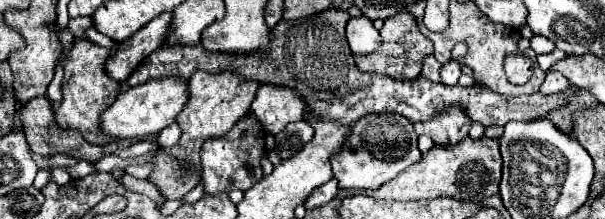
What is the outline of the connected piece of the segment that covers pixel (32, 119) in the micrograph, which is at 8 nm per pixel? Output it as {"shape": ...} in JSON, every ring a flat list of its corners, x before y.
{"shape":[[45,95,31,99,19,115,21,115,23,131,27,135,27,143,31,145,33,153,37,153,37,155,57,155,57,153,61,153,61,155,71,155,75,159,85,159,89,163,97,163,103,157,103,147,95,147,95,145,87,143,83,139,83,135,79,139,79,131,61,129,57,125,55,113,53,113,53,105,51,105,51,101]]}

